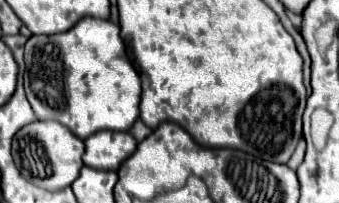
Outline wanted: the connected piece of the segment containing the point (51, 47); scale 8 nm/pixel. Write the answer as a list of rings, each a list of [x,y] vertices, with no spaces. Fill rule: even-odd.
[[[83,18],[65,34],[31,36],[25,44],[25,94],[37,120],[55,120],[87,140],[101,130],[129,130],[139,118],[141,78],[125,52],[119,26]]]

